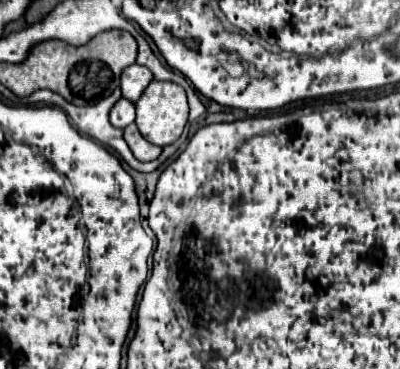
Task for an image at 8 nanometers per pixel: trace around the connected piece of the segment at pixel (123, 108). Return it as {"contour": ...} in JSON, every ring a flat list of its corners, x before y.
{"contour":[[119,99,113,105,113,109,109,113,109,119,111,119,111,125,115,125,119,129,125,129,129,123,135,121,135,107,133,107,133,103,127,101,127,99]]}

